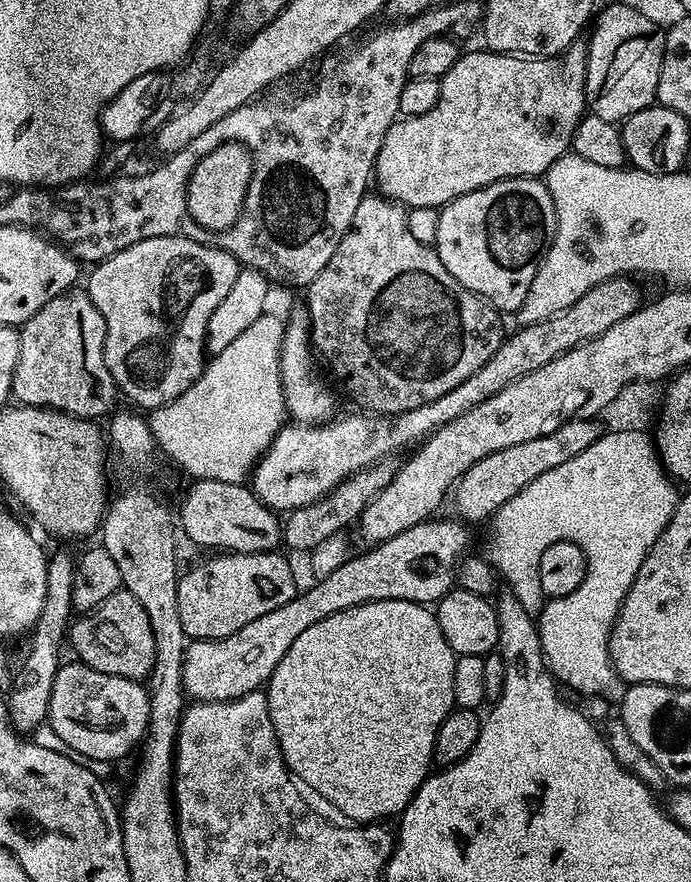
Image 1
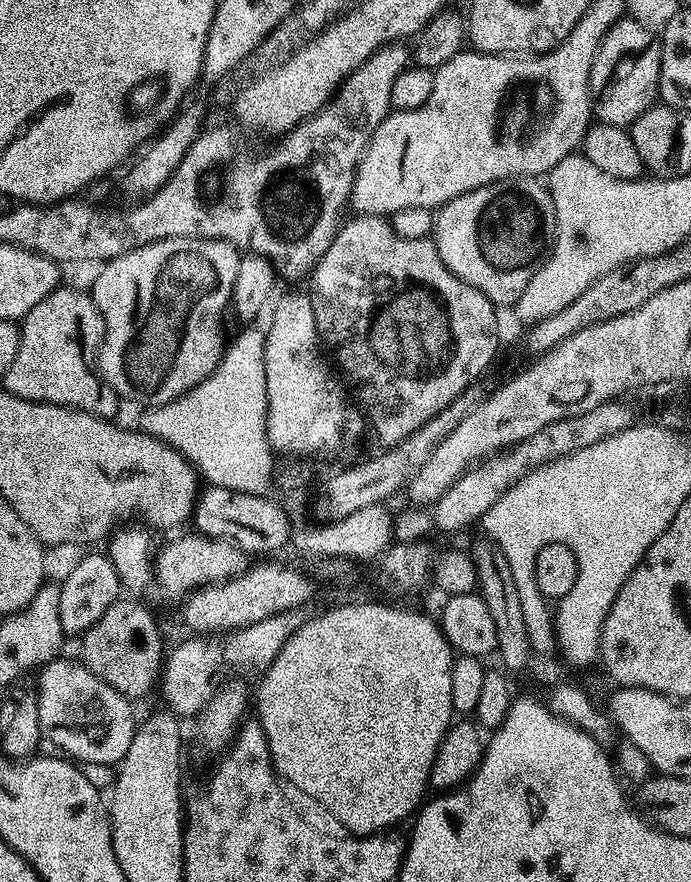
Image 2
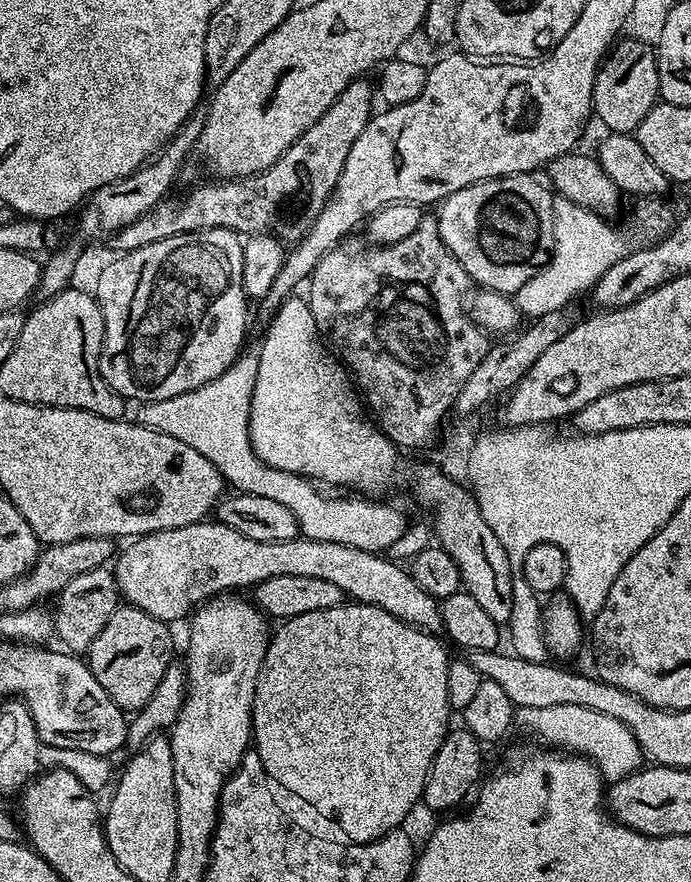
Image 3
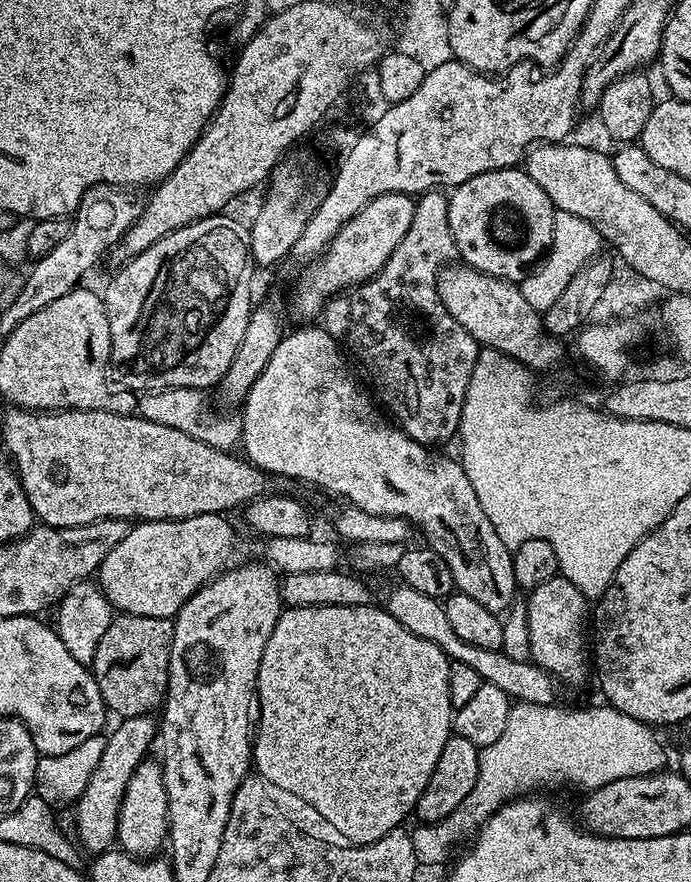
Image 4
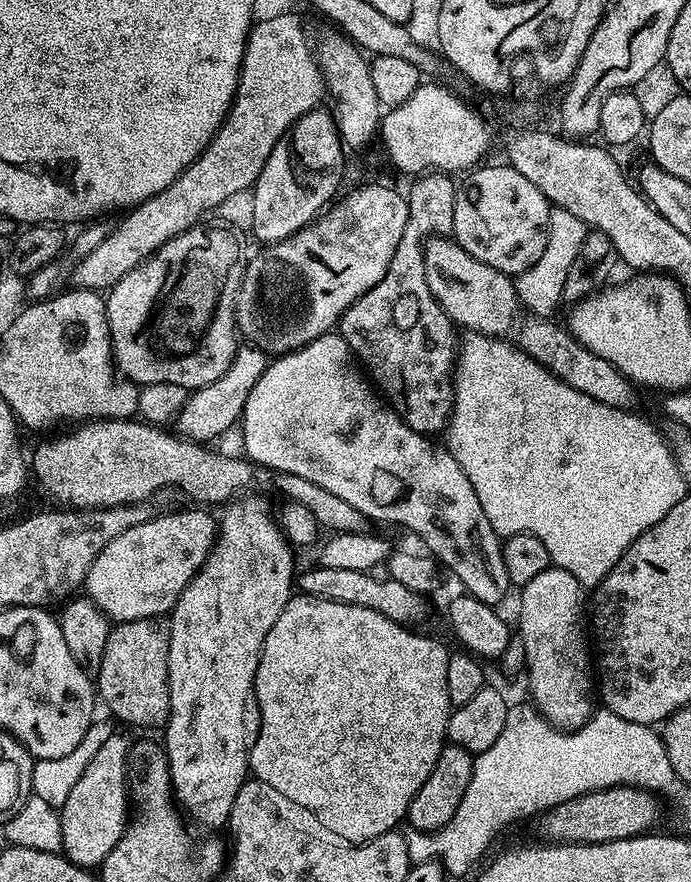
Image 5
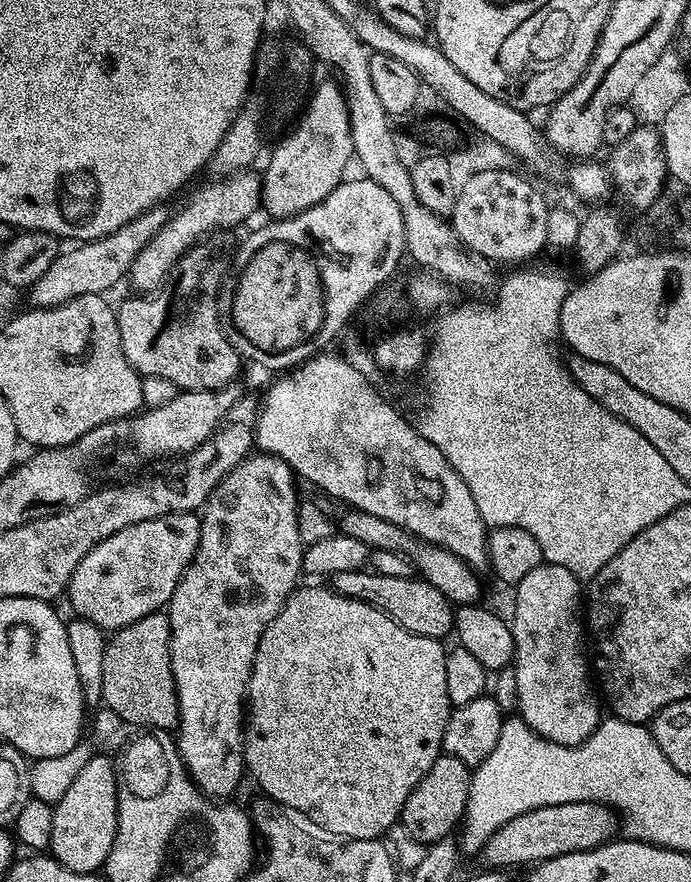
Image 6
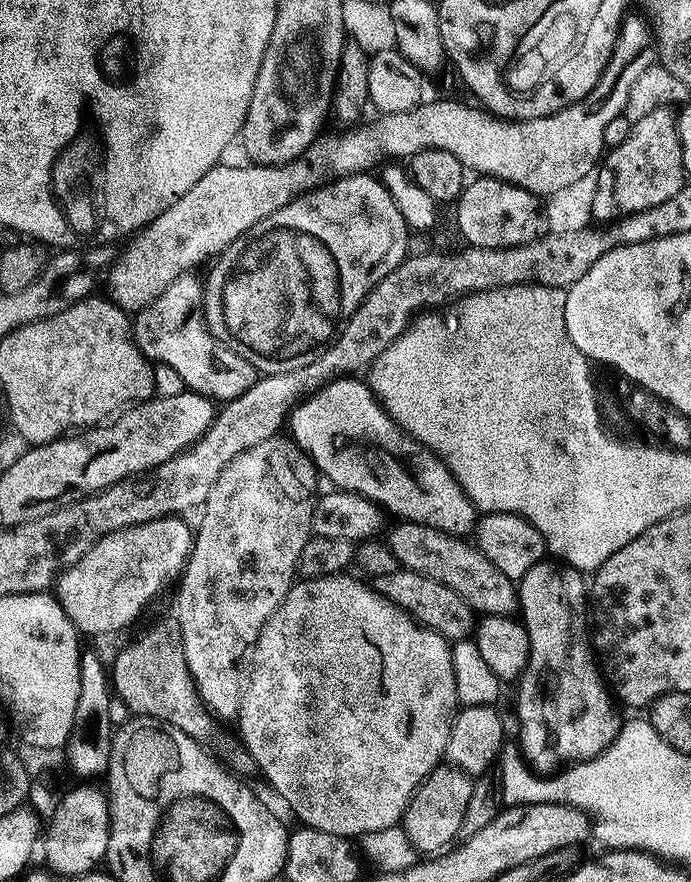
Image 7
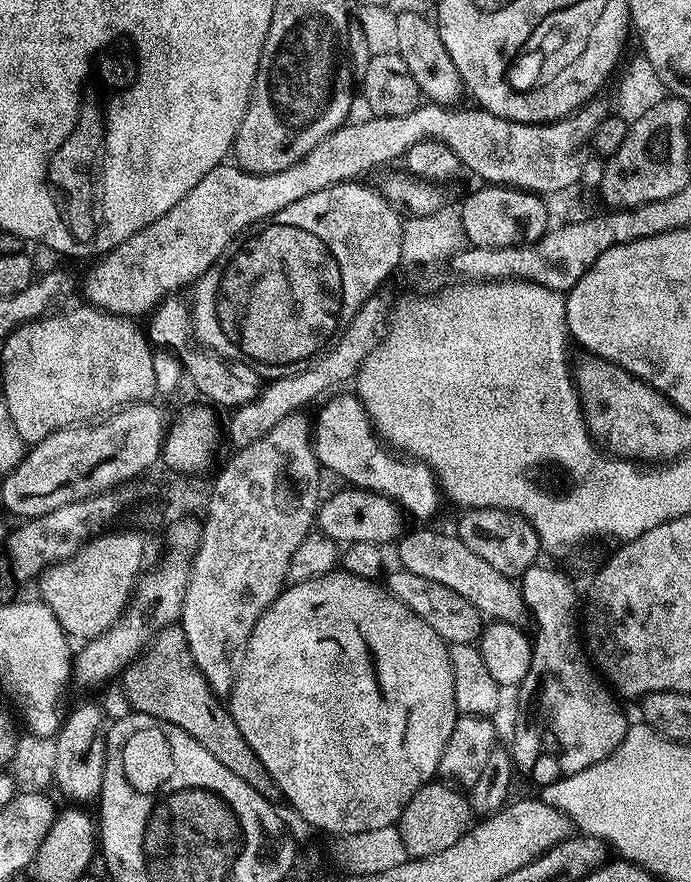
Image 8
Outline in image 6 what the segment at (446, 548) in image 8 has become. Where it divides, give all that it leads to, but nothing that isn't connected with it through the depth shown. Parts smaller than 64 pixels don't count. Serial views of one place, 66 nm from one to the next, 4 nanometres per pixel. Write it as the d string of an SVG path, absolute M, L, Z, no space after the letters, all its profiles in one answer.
M351 506L345 507L343 510L345 512L340 516L340 524L338 520L338 528L343 535L358 538L358 542L362 542L370 550L390 550L407 556L412 561L413 569L423 580L430 582L438 590L442 590L442 594L446 594L446 598L452 601L453 605L463 606L473 603L474 596L464 589L464 583L467 580L477 579L478 573L462 558L458 558L458 554L450 554L450 550L437 544L430 544L427 540L418 540L411 532L407 532L402 526L398 526L386 518L366 514Z

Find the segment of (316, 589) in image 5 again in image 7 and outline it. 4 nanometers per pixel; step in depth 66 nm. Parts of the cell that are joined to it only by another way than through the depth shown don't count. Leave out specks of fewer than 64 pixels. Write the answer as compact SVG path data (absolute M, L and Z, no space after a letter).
M402 566L394 574L371 577L370 585L373 591L408 613L416 623L442 634L449 642L465 639L473 629L474 613L472 609L448 586L442 586L442 582L434 582L434 578L426 578L422 574L412 572L409 568Z

